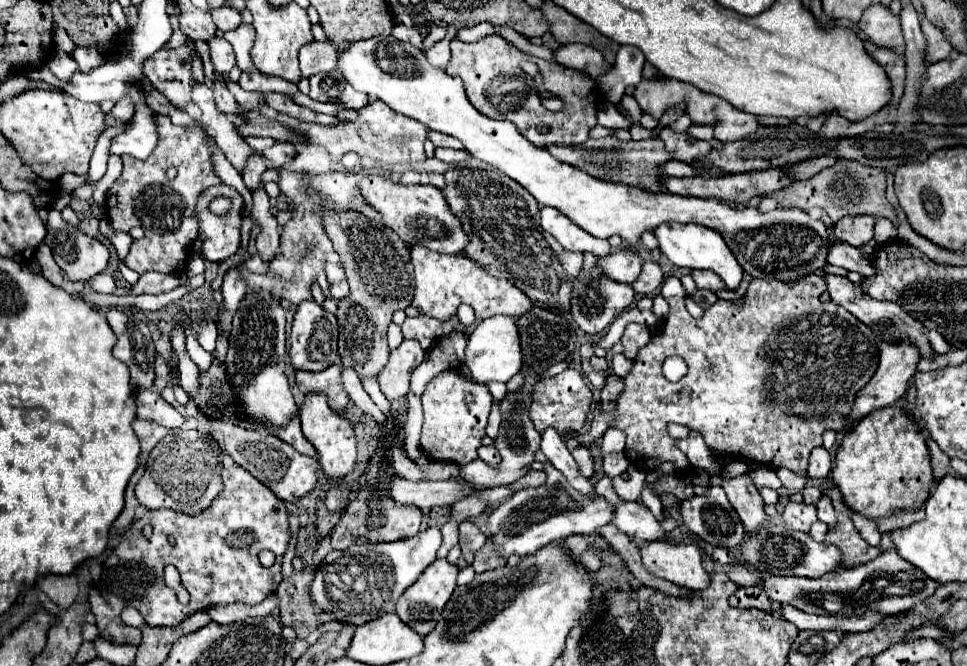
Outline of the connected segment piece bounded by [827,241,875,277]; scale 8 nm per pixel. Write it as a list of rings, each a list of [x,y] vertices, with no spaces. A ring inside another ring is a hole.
[[[841,241],[831,243],[827,263],[843,267],[847,271],[861,273],[863,277],[873,277],[873,273],[875,273],[873,265],[871,265],[871,259],[867,255],[863,255],[861,249],[851,247],[849,243],[841,243]]]

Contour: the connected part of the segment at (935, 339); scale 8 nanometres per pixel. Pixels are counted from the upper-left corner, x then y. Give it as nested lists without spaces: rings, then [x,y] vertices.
[[[935,330],[928,332],[928,338],[931,347],[933,347],[933,351],[935,351],[937,355],[943,355],[943,353],[947,353],[951,349],[951,345],[949,345],[948,341]]]

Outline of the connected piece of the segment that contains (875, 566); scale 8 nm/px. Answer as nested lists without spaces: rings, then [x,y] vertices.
[[[883,551],[877,559],[857,565],[853,569],[839,569],[833,573],[825,573],[825,577],[805,579],[805,577],[775,577],[775,575],[757,575],[755,571],[747,569],[745,565],[731,565],[729,573],[731,581],[737,585],[761,585],[771,601],[777,603],[791,603],[793,607],[815,613],[815,615],[861,615],[865,611],[879,611],[885,615],[895,615],[911,609],[919,601],[925,601],[929,595],[935,593],[937,585],[929,579],[921,569],[905,561],[895,551]]]

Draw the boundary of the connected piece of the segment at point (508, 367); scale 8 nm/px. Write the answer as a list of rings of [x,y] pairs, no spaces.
[[[497,315],[497,317],[481,321],[467,339],[463,363],[469,367],[473,381],[477,381],[477,383],[487,383],[487,381],[507,383],[523,365],[517,321],[513,317],[505,317],[505,315]]]

